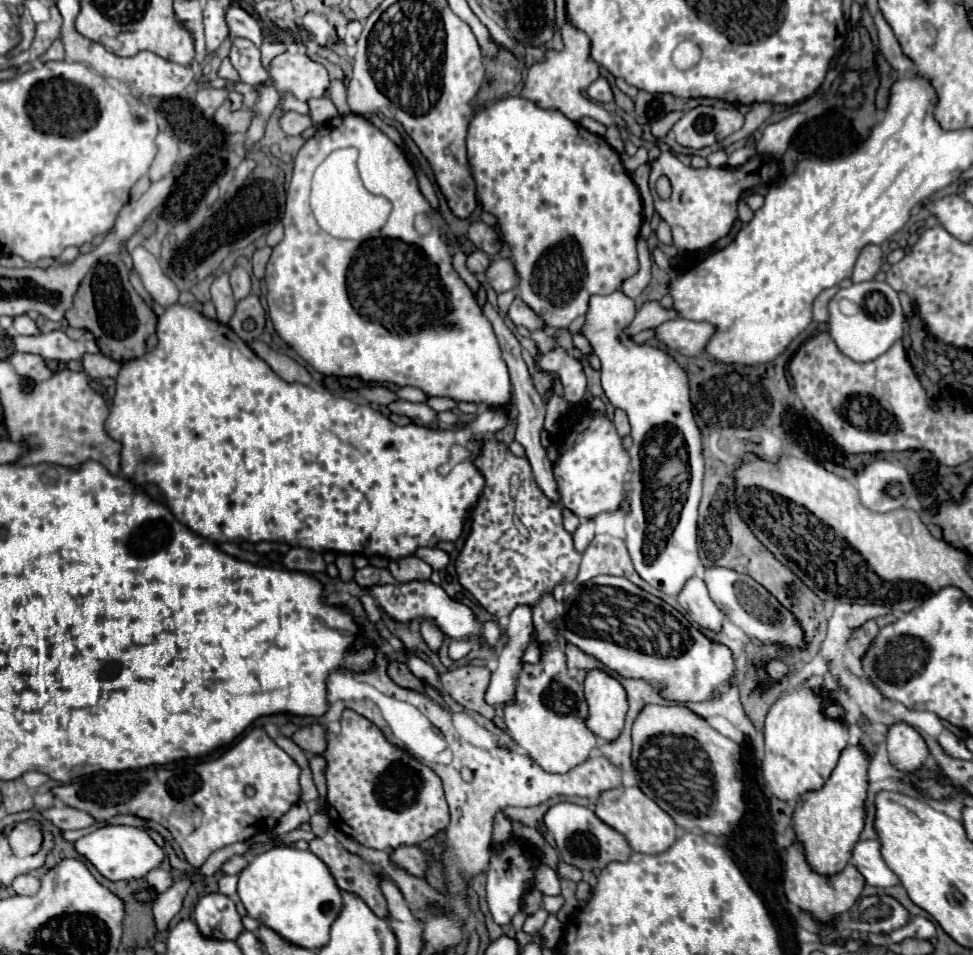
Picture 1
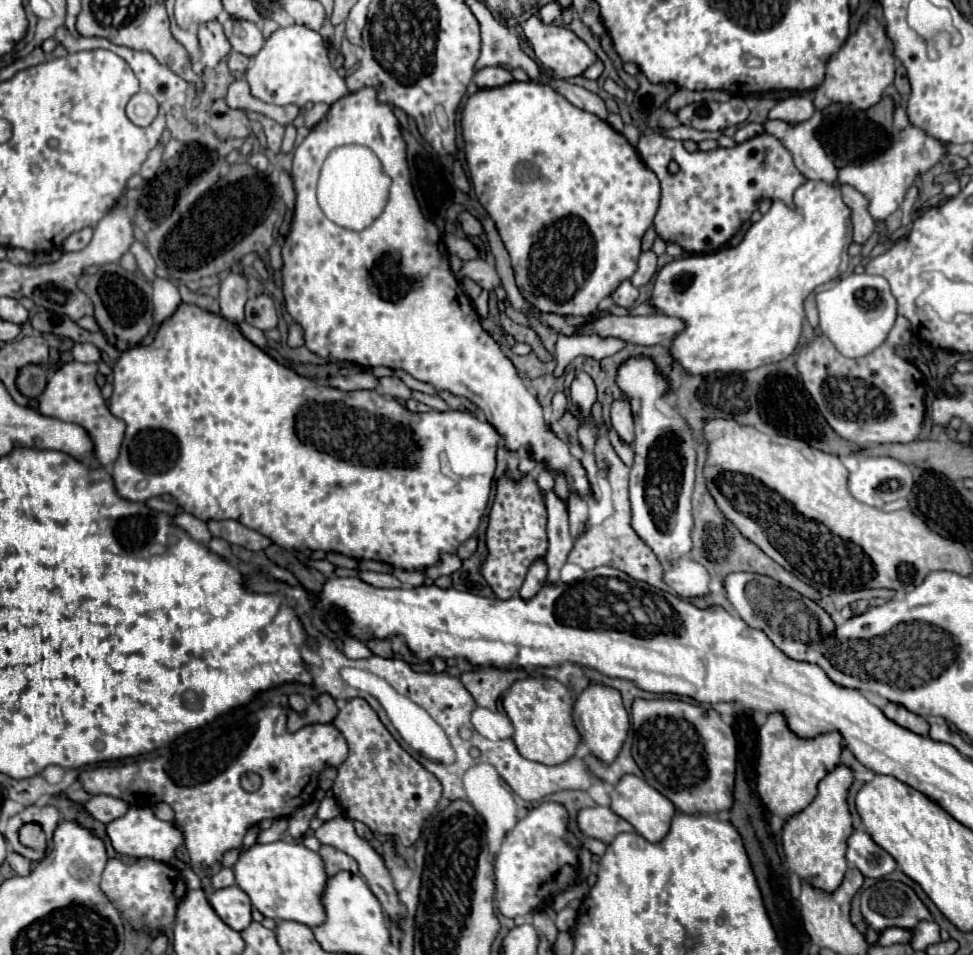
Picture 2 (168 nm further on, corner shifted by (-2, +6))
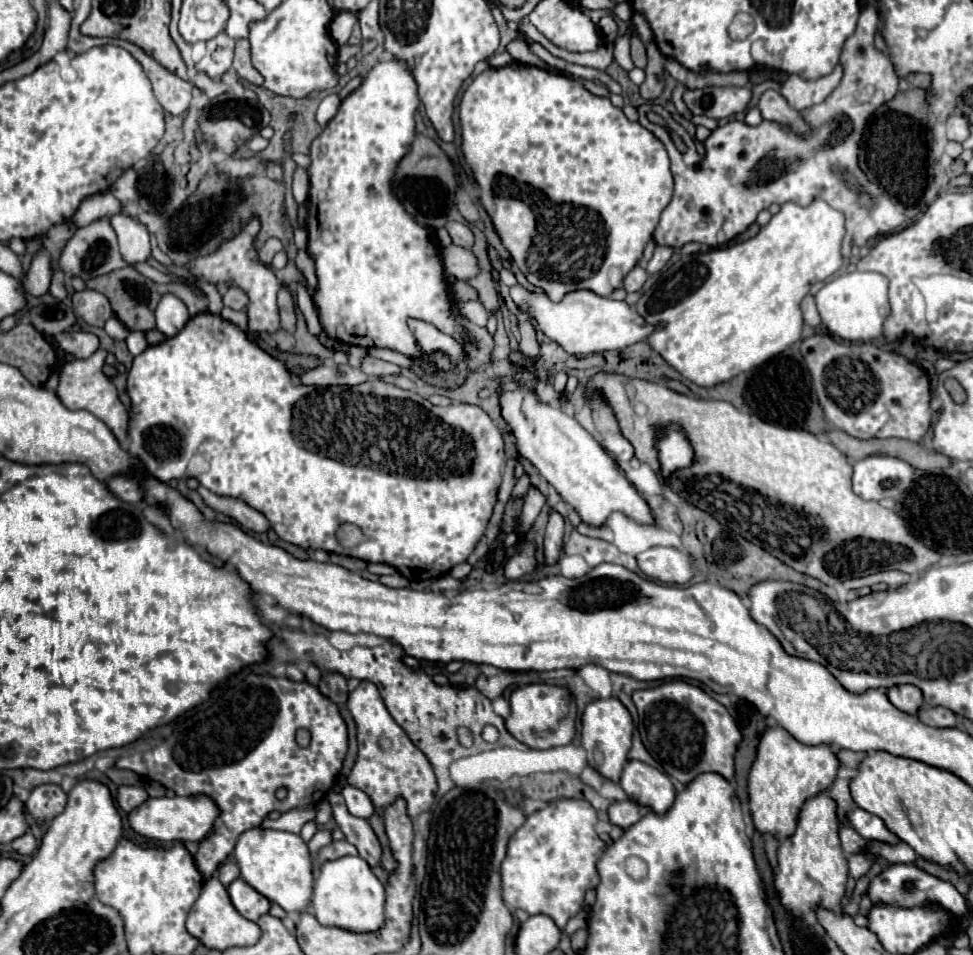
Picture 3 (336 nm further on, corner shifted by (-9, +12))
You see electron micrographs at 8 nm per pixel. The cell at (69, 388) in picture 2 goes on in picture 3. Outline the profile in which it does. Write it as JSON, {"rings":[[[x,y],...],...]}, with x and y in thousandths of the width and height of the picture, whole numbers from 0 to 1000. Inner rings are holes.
{"rings":[[[100,366],[94,375],[87,377],[73,377],[65,383],[63,394],[61,394],[61,404],[57,408],[57,413],[61,415],[63,423],[71,429],[89,429],[94,434],[98,434],[102,440],[106,440],[114,452],[118,454],[118,459],[122,461],[122,465],[128,465],[131,459],[131,442],[133,442],[133,434],[131,427],[124,423],[118,404],[114,402],[114,398],[106,392],[106,381],[108,381],[108,366]]]}

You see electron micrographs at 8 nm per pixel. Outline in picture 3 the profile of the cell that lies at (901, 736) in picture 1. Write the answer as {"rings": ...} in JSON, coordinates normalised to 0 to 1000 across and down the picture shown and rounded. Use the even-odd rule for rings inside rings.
{"rings":[[[926,716],[926,718],[918,718],[914,725],[912,725],[912,731],[914,735],[926,743],[926,746],[932,746],[932,748],[942,748],[942,741],[949,741],[951,735],[949,735],[949,727],[942,718],[936,718],[936,716]]]}

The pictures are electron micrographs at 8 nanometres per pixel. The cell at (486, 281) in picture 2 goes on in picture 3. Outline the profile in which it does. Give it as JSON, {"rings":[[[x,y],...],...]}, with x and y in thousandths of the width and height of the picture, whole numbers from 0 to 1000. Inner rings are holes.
{"rings":[[[464,255],[464,258],[455,260],[455,274],[457,274],[459,285],[464,289],[468,289],[470,293],[484,293],[492,287],[490,270],[486,268],[484,262]]]}

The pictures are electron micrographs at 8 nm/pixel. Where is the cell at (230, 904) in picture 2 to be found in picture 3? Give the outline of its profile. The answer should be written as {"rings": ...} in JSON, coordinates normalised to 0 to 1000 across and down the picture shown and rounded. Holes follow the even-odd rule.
{"rings":[[[244,919],[239,926],[233,928],[237,947],[242,949],[242,953],[252,959],[254,963],[264,963],[266,959],[274,957],[276,953],[276,942],[272,938],[268,938],[262,930],[258,930],[256,926],[252,926],[252,921]]]}

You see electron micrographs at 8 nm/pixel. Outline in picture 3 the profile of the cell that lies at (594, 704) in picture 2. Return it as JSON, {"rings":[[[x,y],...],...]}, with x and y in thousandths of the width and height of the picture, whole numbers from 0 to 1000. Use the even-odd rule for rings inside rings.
{"rings":[[[632,729],[628,731],[614,731],[603,737],[599,752],[597,752],[597,773],[599,781],[603,785],[603,798],[609,802],[616,810],[622,815],[634,819],[638,815],[640,802],[644,798],[644,787],[649,783],[649,769],[651,769],[651,754],[646,743],[634,733]]]}

